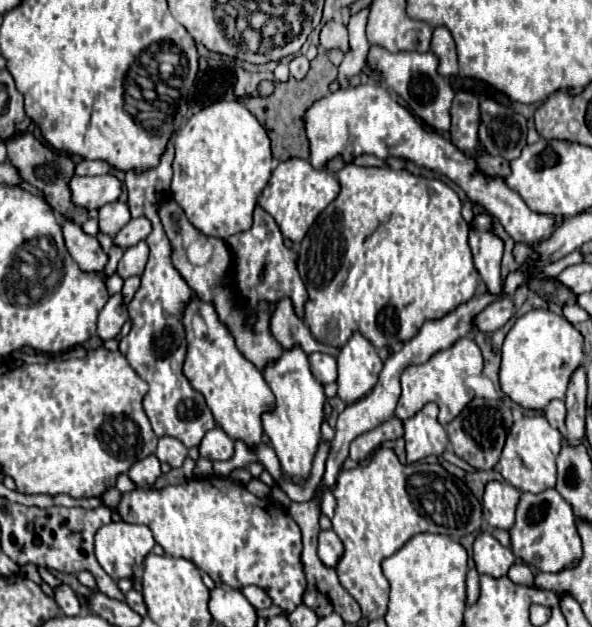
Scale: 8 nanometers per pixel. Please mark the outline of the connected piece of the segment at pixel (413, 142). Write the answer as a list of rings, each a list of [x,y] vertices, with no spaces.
[[[366,82],[356,88],[346,88],[328,94],[322,100],[312,104],[304,120],[306,120],[306,134],[312,152],[310,162],[314,168],[324,168],[326,160],[334,156],[342,156],[346,162],[350,162],[354,156],[360,154],[374,154],[378,158],[388,158],[388,156],[408,158],[416,166],[430,168],[456,182],[470,196],[472,202],[484,206],[492,216],[496,216],[502,222],[504,230],[516,242],[526,240],[528,244],[536,244],[554,232],[554,222],[556,222],[554,216],[532,212],[524,204],[524,200],[520,200],[520,196],[516,196],[516,192],[512,192],[506,186],[504,178],[484,176],[472,156],[460,152],[450,140],[446,140],[436,130],[420,122],[412,112],[400,106],[386,88],[378,84]]]

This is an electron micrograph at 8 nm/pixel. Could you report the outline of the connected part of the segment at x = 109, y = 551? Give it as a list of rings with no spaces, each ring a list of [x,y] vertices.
[[[110,522],[96,534],[96,558],[110,578],[120,580],[142,568],[154,544],[148,526]]]

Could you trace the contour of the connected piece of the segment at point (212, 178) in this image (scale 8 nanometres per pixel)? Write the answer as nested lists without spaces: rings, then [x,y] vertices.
[[[242,100],[216,101],[194,114],[186,126],[178,132],[174,140],[176,156],[172,162],[172,198],[186,212],[188,220],[206,236],[228,238],[236,232],[244,232],[252,226],[252,212],[256,206],[256,196],[264,190],[272,174],[271,143],[260,126],[260,122],[250,114]]]

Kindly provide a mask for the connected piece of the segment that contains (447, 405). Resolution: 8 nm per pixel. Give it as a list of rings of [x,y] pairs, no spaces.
[[[466,336],[460,338],[452,348],[436,352],[428,362],[408,366],[402,374],[402,396],[398,400],[394,416],[402,422],[412,418],[424,404],[436,402],[440,406],[440,424],[448,424],[454,420],[462,408],[474,398],[474,392],[466,386],[468,376],[478,376],[482,372],[482,352],[476,342]]]

